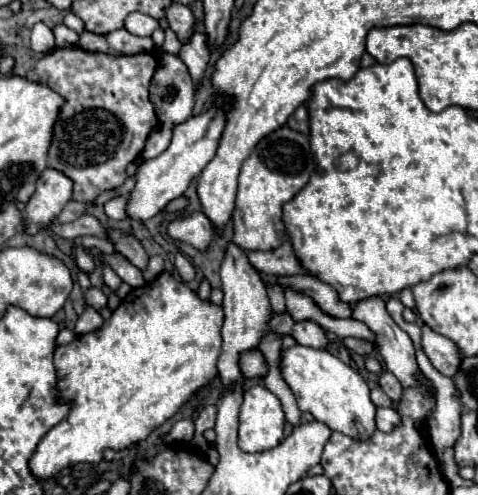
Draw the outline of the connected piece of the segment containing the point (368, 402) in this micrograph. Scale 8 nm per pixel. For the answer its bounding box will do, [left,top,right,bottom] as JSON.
[282,345,376,439]

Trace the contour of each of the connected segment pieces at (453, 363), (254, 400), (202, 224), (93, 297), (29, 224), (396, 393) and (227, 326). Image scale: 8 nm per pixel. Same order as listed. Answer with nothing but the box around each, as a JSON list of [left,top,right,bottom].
[[420,323,462,377],[238,385,284,453],[168,213,214,251],[86,289,108,309],[26,167,72,233],[380,371,404,405],[218,243,270,385]]

